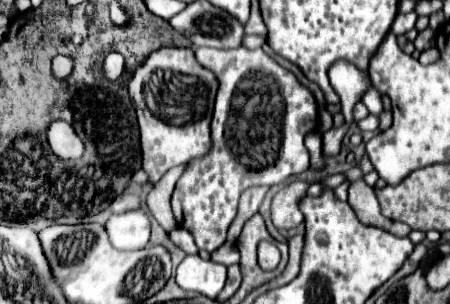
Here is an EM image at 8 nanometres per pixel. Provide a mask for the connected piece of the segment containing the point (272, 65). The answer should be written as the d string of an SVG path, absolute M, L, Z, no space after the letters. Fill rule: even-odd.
M238 46L236 50L196 48L196 60L198 60L204 68L212 70L212 72L216 74L218 82L220 82L218 94L216 94L214 118L212 118L212 152L210 152L208 156L200 158L200 160L192 160L192 162L190 162L188 170L182 174L182 178L178 180L178 184L176 184L176 188L174 188L174 194L172 194L172 210L174 210L174 218L176 218L178 226L180 226L180 228L186 228L186 230L194 236L196 246L198 246L200 250L214 252L214 250L218 250L218 248L226 242L228 226L232 224L232 220L234 220L234 216L236 216L236 212L238 212L238 198L240 198L240 194L242 194L246 188L250 188L250 186L268 186L269 189L269 187L274 186L274 184L286 182L290 176L300 174L300 172L304 172L304 170L308 168L308 150L306 150L306 146L304 146L304 137L308 134L308 120L312 122L310 132L312 132L312 130L318 130L318 106L316 106L316 100L314 100L312 92L310 92L308 88L304 88L304 86L294 78L294 74L292 74L290 70L278 66L278 62L276 62L274 58L268 58L268 54L262 52L262 50L248 50L246 46ZM270 154L278 154L277 159L270 160Z

